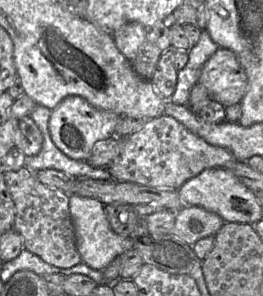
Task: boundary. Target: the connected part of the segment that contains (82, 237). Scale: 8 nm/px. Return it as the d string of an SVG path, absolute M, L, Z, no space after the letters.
M71 195L69 209L75 229L76 246L82 262L94 270L103 271L116 257L134 247L131 237L114 233L109 225L104 205L93 198Z

